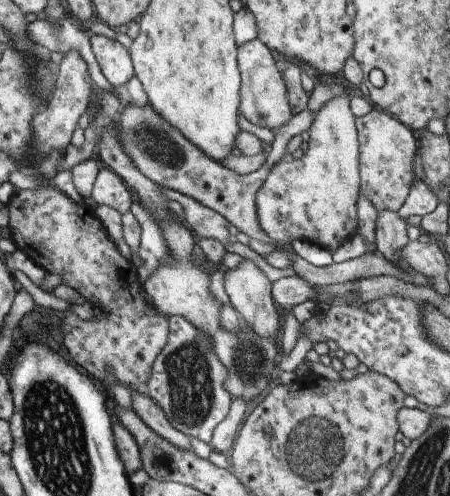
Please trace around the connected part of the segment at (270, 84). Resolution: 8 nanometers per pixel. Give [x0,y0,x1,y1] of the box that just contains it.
[237,37,294,130]

